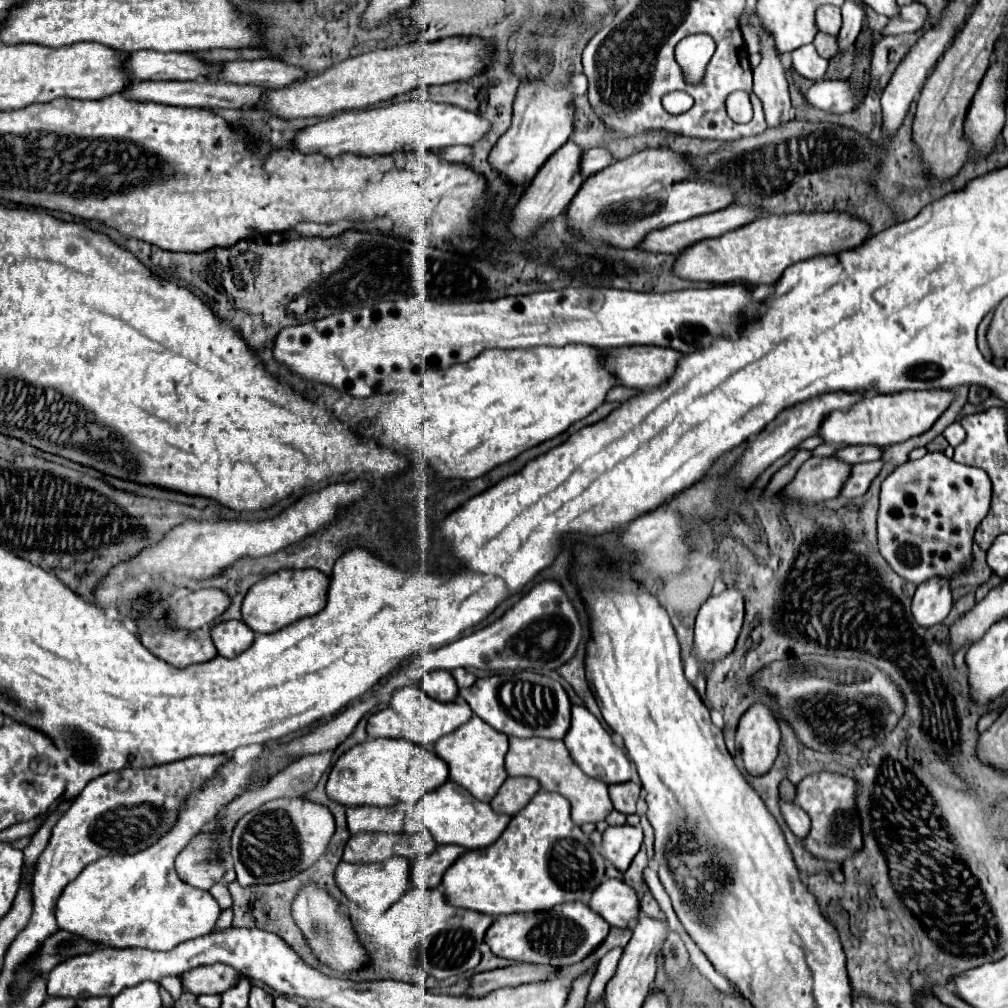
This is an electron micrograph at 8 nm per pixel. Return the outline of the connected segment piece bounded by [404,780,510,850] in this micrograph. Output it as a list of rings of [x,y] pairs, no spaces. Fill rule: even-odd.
[[[448,780],[440,788],[424,794],[414,810],[414,814],[406,820],[406,832],[420,832],[426,826],[438,844],[458,844],[468,850],[484,848],[498,840],[498,836],[508,826],[510,818],[506,814],[496,814],[490,804],[476,800],[464,786]]]

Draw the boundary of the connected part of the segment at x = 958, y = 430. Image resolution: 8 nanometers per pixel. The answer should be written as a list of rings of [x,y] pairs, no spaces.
[[[954,422],[954,424],[950,424],[950,426],[944,430],[944,436],[946,436],[946,440],[950,442],[950,446],[958,446],[958,444],[966,438],[966,432],[964,432],[964,428],[962,428],[960,422]]]

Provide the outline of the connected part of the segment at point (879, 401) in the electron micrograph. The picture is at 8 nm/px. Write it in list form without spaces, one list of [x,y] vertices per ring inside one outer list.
[[[908,390],[908,392],[868,396],[848,412],[832,412],[822,422],[818,436],[822,436],[824,442],[836,442],[848,446],[876,444],[880,448],[888,448],[892,444],[904,442],[912,436],[920,436],[926,430],[930,430],[932,424],[942,416],[942,412],[954,400],[956,394],[952,390]]]

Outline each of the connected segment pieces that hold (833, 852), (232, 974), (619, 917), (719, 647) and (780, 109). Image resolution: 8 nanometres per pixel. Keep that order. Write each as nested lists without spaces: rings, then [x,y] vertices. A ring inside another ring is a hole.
[[[822,772],[806,776],[798,784],[794,802],[812,818],[812,830],[808,838],[802,840],[808,852],[824,860],[844,862],[848,856],[852,856],[862,848],[862,830],[860,830],[860,818],[856,816],[854,796],[856,796],[856,782],[840,774]]]
[[[216,962],[210,966],[200,966],[200,968],[188,970],[182,976],[182,984],[186,990],[194,992],[196,996],[200,996],[200,994],[222,994],[228,988],[236,986],[242,976],[244,974],[240,974],[232,966]]]
[[[606,880],[596,888],[590,898],[592,910],[596,910],[610,926],[634,928],[640,916],[640,900],[632,886],[622,880]]]
[[[728,586],[720,596],[710,596],[696,616],[694,656],[702,664],[710,664],[710,662],[716,662],[716,660],[728,656],[732,652],[732,648],[736,646],[742,622],[744,622],[744,598],[740,596],[740,592],[736,588]]]
[[[750,12],[748,20],[758,34],[760,54],[762,54],[762,62],[754,68],[754,94],[764,104],[768,126],[770,128],[780,126],[780,124],[792,120],[792,106],[790,106],[786,70],[780,62],[780,54],[776,52],[774,40],[772,40],[768,30],[764,32],[764,26],[762,26],[758,14]]]

